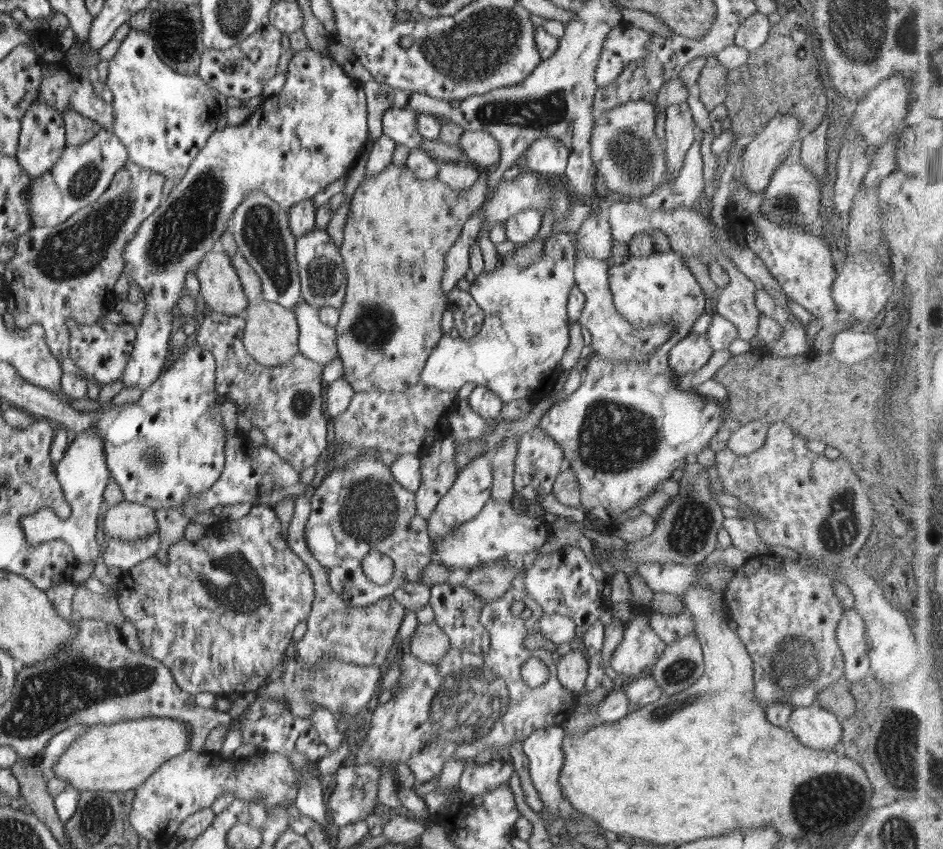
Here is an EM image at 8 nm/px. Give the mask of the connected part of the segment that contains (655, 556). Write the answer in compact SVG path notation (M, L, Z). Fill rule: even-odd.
M691 454L687 463L673 472L671 478L678 482L677 495L655 521L652 535L624 548L626 557L632 563L656 561L662 564L698 565L718 548L717 534L723 528L725 518L709 487L708 478L712 474L710 469L696 461L695 454Z

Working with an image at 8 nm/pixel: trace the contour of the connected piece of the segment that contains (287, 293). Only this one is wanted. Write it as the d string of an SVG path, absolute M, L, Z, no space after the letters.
M253 190L246 193L234 209L230 230L238 246L238 253L260 277L263 300L294 311L303 296L295 257L296 238L289 227L289 213L262 190Z

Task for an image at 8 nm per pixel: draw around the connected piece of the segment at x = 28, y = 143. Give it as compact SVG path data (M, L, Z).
M42 100L40 102L33 102L27 110L26 117L23 119L20 131L20 144L15 154L15 157L20 162L20 166L32 178L38 178L55 167L65 148L63 114L60 114L48 102L42 102Z

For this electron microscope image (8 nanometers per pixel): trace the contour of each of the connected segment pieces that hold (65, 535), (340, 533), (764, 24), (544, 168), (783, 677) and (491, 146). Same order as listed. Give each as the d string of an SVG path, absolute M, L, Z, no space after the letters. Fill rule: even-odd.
M90 429L77 434L74 441L67 446L61 460L56 464L56 474L59 475L63 495L72 507L72 516L60 520L51 508L41 508L33 515L21 518L21 526L28 546L39 546L42 542L64 541L72 548L75 559L80 564L90 564L100 560L102 548L98 545L96 534L100 520L100 506L104 499L102 493L110 480L110 471L106 462L104 441L102 437Z
M362 455L358 462L334 469L322 481L310 502L310 516L303 530L306 546L314 559L327 570L332 591L354 607L377 605L382 597L392 595L402 584L420 582L422 571L428 563L434 561L427 520L416 512L415 493L400 486L393 468L384 465L380 459ZM371 551L386 554L394 562L395 573L392 574L390 582L384 586L378 586L363 572L362 560Z
M756 12L738 27L734 36L735 45L744 48L746 52L760 49L766 43L770 30L768 16Z
M544 137L532 141L523 156L527 171L540 176L556 176L567 170L569 150L556 137Z
M764 552L762 555L751 556L743 566L740 566L735 570L735 577L730 581L730 585L726 587L723 592L723 602L730 616L730 620L734 620L738 624L736 632L742 641L742 644L746 647L749 657L752 659L753 665L753 680L755 688L755 696L759 701L765 705L772 702L782 702L784 706L791 706L792 708L798 706L812 706L812 703L816 703L816 696L822 692L826 687L832 686L832 684L840 681L844 674L844 655L842 654L841 648L837 642L836 633L838 623L844 614L844 608L840 605L839 599L834 594L834 588L832 584L833 580L822 574L821 572L807 571L806 569L800 568L796 562L794 566L790 566L790 558L784 556L778 556L771 554L770 552Z
M465 131L458 146L464 150L470 164L480 170L496 167L501 157L499 142L484 131Z

